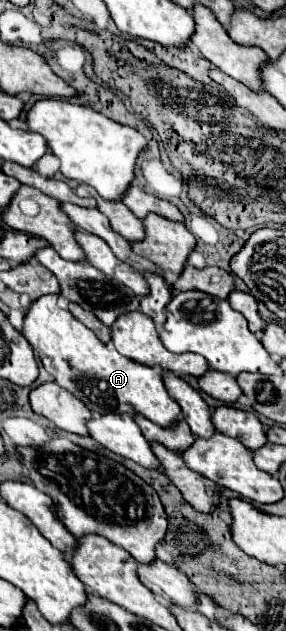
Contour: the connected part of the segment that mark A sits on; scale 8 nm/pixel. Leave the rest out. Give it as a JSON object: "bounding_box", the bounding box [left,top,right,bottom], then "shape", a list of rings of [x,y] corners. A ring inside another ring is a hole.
{"bounding_box":[23,296,181,428],"shape":[[[57,296],[35,300],[25,316],[23,336],[39,354],[45,370],[59,386],[77,396],[95,414],[139,414],[161,428],[171,428],[181,414],[179,404],[169,396],[161,372],[123,358],[113,346],[103,344],[87,326],[57,306]]]}

